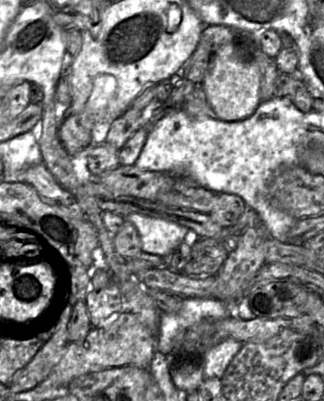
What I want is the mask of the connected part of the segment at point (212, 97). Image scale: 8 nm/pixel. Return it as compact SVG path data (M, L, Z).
M231 42L220 46L213 55L202 89L216 117L234 122L250 117L260 105L260 82L258 66L249 58L241 56L236 44Z

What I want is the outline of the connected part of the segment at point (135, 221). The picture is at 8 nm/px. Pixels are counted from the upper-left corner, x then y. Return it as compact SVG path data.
M130 213L125 220L136 227L142 252L161 257L167 256L178 247L190 230L176 222L140 213Z

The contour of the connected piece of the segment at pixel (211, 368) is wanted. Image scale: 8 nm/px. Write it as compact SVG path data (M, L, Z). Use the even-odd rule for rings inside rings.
M228 338L207 350L202 356L205 378L222 378L233 358L243 347L243 343Z

